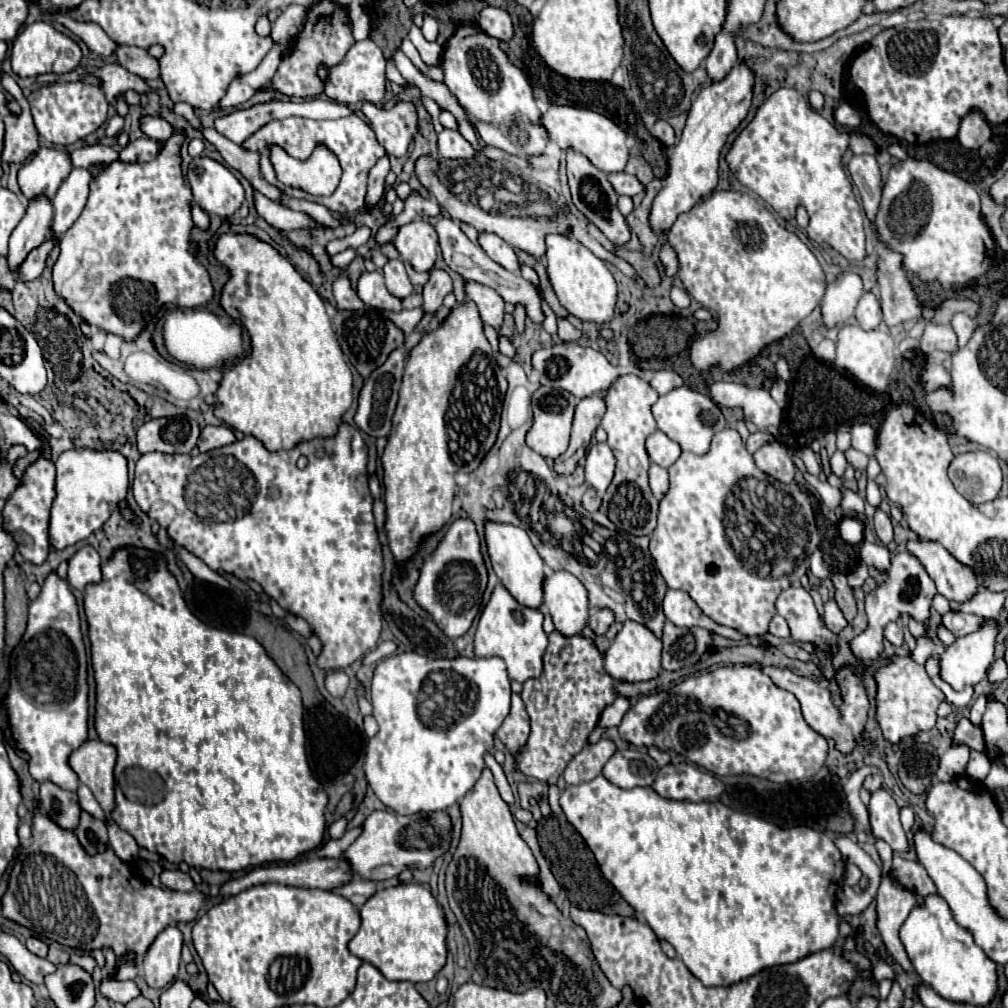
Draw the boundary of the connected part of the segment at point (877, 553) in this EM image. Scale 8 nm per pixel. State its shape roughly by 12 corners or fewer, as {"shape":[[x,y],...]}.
{"shape":[[863,542],[861,558],[867,566],[889,568],[889,550]]}

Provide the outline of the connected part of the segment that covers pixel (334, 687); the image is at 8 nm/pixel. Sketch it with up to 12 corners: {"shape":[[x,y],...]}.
{"shape":[[329,672],[325,686],[331,696],[343,696],[349,678],[345,672]]}

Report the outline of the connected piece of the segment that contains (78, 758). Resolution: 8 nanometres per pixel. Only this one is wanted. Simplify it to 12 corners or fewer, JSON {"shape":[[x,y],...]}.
{"shape":[[87,740],[69,756],[79,782],[107,814],[115,748]]}

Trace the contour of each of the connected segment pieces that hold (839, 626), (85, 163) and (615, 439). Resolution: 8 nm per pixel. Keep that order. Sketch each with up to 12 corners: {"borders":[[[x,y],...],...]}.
{"borders":[[[835,600],[825,602],[823,614],[833,632],[841,632],[847,626]],[[103,144],[69,152],[75,168],[109,164],[119,158],[117,150]],[[619,376],[605,428],[615,478],[603,496],[609,520],[649,536],[657,504],[647,484],[645,438],[659,394]]]}

